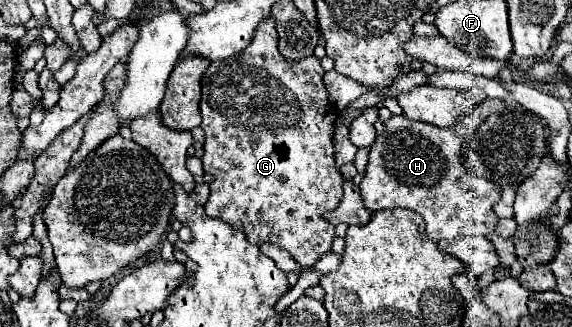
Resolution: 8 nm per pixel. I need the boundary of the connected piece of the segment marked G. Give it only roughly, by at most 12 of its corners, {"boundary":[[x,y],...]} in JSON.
{"boundary":[[271,16],[201,78],[209,218],[307,268],[343,178]]}

